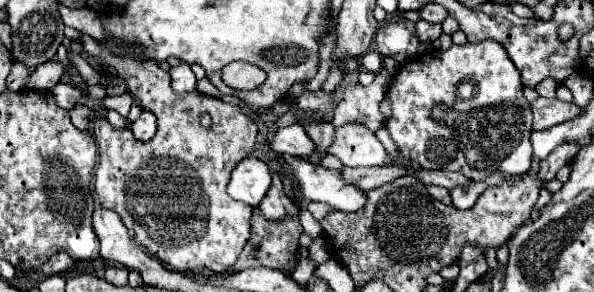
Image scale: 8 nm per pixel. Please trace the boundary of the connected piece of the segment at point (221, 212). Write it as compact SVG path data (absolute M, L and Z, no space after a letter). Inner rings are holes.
M81 37L83 49L87 55L97 55L105 61L105 65L111 65L117 69L119 77L125 75L125 81L129 93L136 93L142 108L152 110L157 115L157 133L151 141L141 143L133 137L133 133L125 129L115 129L103 115L95 115L93 119L93 133L99 147L99 167L95 171L95 191L99 197L101 207L113 209L125 227L133 231L133 237L139 245L149 249L153 257L157 257L161 263L173 267L175 271L195 271L195 269L209 269L213 273L225 273L231 265L235 265L239 253L243 251L247 239L249 239L249 219L251 219L251 207L233 201L227 195L227 183L231 177L233 167L253 153L257 143L259 127L251 123L249 117L245 117L239 107L225 103L217 97L203 95L199 91L187 93L177 97L171 89L169 73L163 71L153 61L133 61L113 55L113 51L103 45L101 41L95 41L91 37ZM201 115L211 115L211 127L201 125Z

